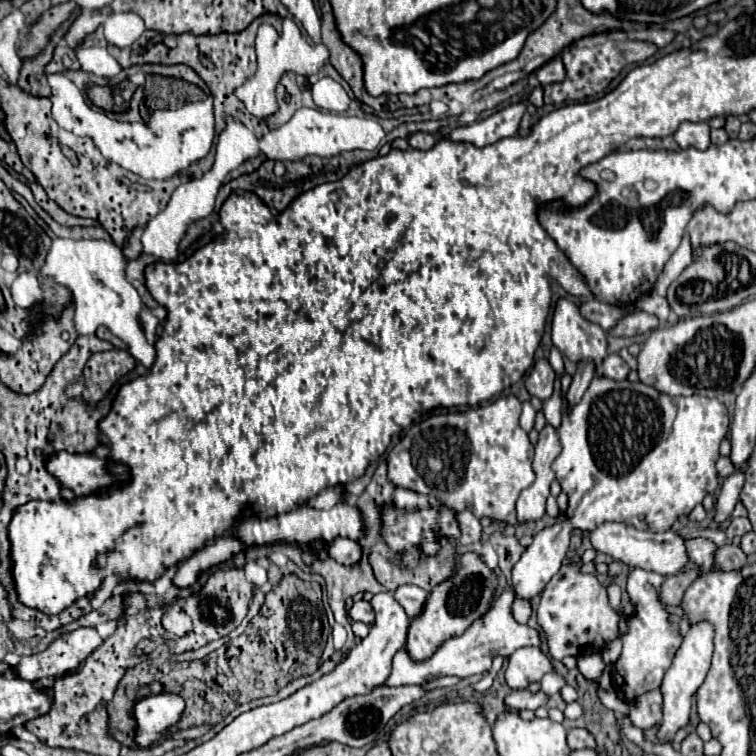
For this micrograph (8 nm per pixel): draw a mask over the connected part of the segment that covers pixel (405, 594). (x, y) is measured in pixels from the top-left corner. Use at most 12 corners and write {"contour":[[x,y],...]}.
{"contour":[[400,586],[392,592],[404,612],[414,618],[424,606],[426,590]]}

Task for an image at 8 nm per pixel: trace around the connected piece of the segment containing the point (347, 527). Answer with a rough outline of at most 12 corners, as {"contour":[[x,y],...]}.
{"contour":[[354,504],[300,506],[248,518],[236,536],[256,544],[312,544],[336,536],[360,540]]}

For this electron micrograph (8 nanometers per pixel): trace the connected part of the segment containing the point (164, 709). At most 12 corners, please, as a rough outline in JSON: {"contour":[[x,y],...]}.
{"contour":[[156,694],[134,702],[134,742],[156,744],[184,712],[184,698]]}

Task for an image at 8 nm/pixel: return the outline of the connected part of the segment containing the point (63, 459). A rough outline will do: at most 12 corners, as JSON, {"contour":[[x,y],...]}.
{"contour":[[50,454],[44,466],[78,496],[128,480],[126,466],[90,454]]}

